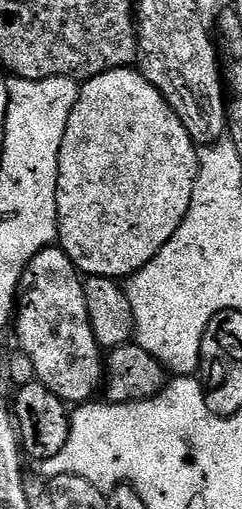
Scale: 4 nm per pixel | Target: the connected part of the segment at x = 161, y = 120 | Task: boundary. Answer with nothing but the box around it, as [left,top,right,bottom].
[57,67,199,281]

